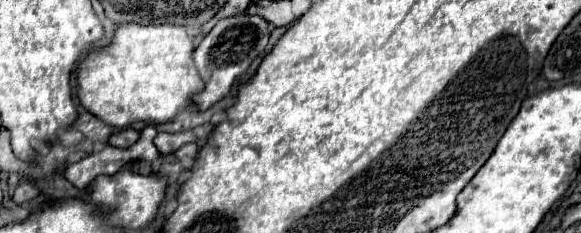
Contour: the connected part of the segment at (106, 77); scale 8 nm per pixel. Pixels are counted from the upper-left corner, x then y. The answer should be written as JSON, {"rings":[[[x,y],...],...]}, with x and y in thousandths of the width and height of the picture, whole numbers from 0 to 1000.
{"rings":[[[205,103],[194,172],[170,215],[157,215],[133,283],[133,421],[139,455],[181,532],[201,549],[239,515],[294,515],[329,438],[329,403],[349,378],[329,249],[336,215],[332,172],[332,146],[318,112]]]}

